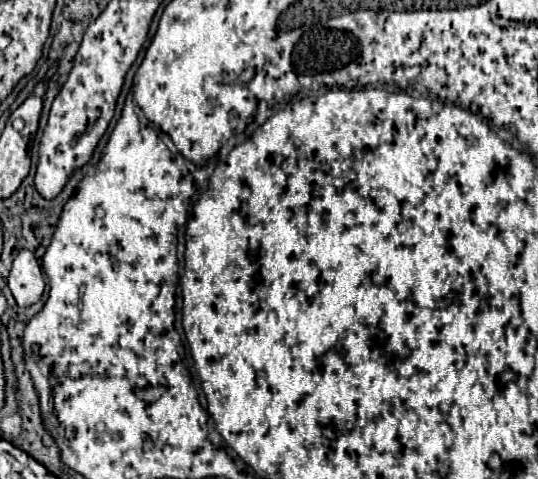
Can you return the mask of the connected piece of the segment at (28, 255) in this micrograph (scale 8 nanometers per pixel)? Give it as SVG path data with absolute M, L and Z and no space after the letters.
M22 250L10 270L8 286L18 302L18 306L32 306L42 298L44 276L30 250Z

